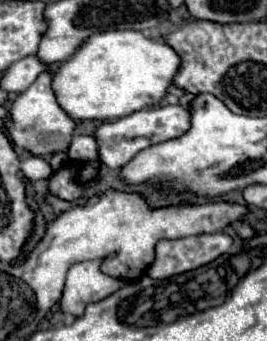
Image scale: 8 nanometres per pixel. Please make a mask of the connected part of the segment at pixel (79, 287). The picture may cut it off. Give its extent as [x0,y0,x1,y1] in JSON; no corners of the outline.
[60,261,126,317]

